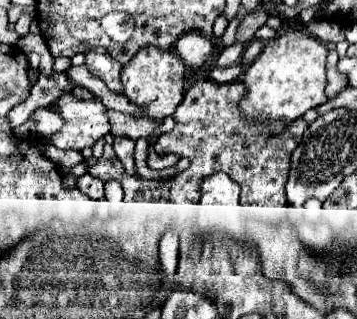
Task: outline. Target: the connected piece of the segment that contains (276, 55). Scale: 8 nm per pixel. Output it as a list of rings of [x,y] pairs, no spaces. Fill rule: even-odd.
[[[288,30],[280,38],[268,40],[260,56],[254,60],[252,66],[244,72],[244,86],[246,94],[240,100],[240,110],[244,120],[250,126],[256,126],[256,122],[268,122],[270,128],[262,128],[266,134],[280,134],[288,126],[288,122],[294,122],[296,118],[304,116],[310,108],[316,108],[324,104],[328,98],[324,94],[326,88],[326,56],[328,48],[318,40],[312,38],[300,30]]]

